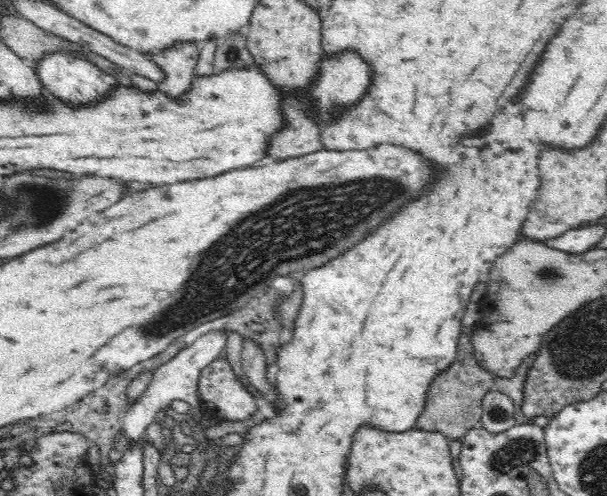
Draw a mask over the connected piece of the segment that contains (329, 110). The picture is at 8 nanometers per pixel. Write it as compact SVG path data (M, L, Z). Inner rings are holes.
M344 52L341 56L335 56L335 59L330 59L325 55L323 63L321 63L321 75L317 77L315 85L311 87L309 96L315 102L315 108L319 112L319 122L325 127L330 121L333 112L339 106L345 104L355 104L362 95L365 95L369 85L372 82L371 68L359 56L355 56L355 52Z

